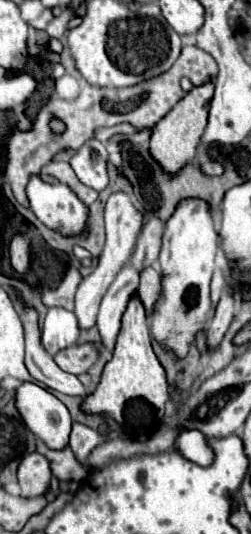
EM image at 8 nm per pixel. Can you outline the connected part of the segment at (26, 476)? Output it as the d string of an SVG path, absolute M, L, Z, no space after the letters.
M30 453L22 457L18 465L18 483L22 489L22 497L40 497L48 495L52 479L50 461L40 453Z

